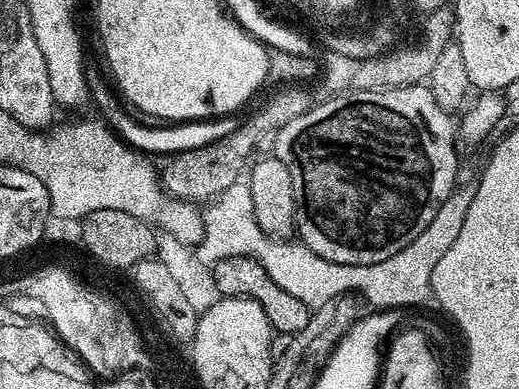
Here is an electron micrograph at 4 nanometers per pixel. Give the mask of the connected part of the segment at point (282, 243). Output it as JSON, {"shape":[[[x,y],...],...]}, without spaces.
{"shape":[[[240,181],[218,194],[204,207],[205,227],[196,251],[206,264],[221,262],[225,258],[256,258],[259,264],[263,264],[267,276],[279,284],[279,288],[291,292],[291,296],[303,300],[303,304],[311,308],[327,304],[344,294],[356,294],[373,308],[417,306],[420,302],[430,301],[433,293],[431,272],[435,272],[435,264],[439,264],[447,248],[451,248],[451,244],[455,244],[459,237],[463,220],[467,220],[467,208],[471,208],[474,196],[475,185],[457,186],[447,196],[447,200],[439,204],[439,212],[431,216],[431,224],[427,224],[427,228],[423,228],[423,232],[419,232],[419,236],[415,236],[407,248],[399,248],[395,256],[387,256],[387,260],[379,260],[379,264],[356,266],[323,260],[323,256],[315,256],[315,252],[311,252],[311,248],[299,240],[286,240],[266,234],[257,219],[249,187]]]}

